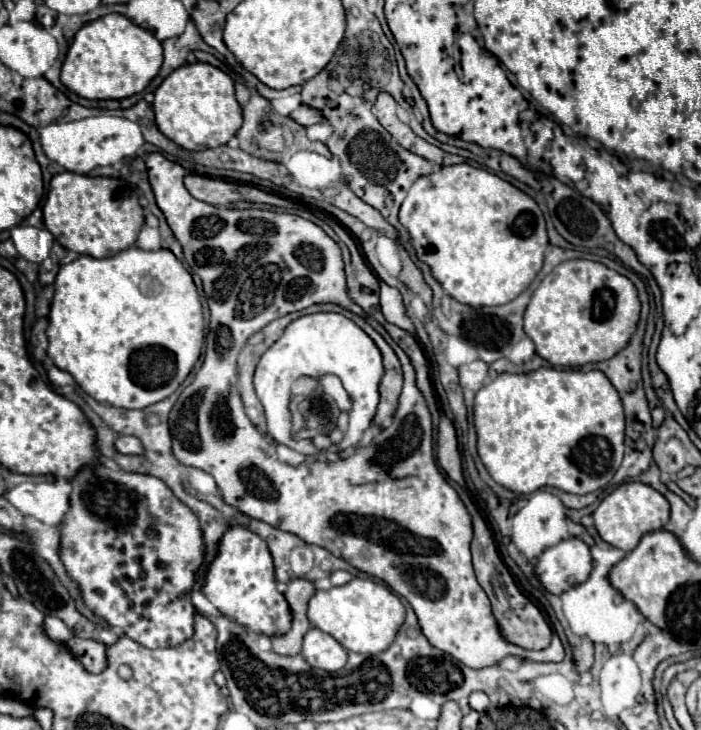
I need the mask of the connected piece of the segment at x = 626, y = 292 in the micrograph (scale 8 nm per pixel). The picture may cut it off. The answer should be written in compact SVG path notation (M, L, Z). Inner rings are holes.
M589 259L559 263L535 289L525 311L525 333L553 367L581 367L615 357L631 341L641 301L631 279Z

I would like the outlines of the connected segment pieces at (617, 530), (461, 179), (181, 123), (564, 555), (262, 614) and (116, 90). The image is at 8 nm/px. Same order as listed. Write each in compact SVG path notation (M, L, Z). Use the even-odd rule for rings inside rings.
M629 481L629 483L619 485L611 495L607 495L601 501L597 511L593 513L593 521L603 541L629 553L637 547L639 539L645 533L663 529L663 525L669 521L669 501L651 485Z
M469 163L441 167L431 175L419 177L401 205L399 221L409 231L417 257L431 267L433 277L443 285L445 293L451 293L459 303L475 307L505 305L525 291L541 271L549 245L539 205L509 181Z
M191 63L175 69L155 91L155 123L159 131L187 151L203 151L225 145L243 125L241 105L235 99L235 83L219 67Z
M571 537L555 547L543 551L535 563L535 573L549 593L561 595L567 589L583 583L593 569L589 547L579 539Z
M231 527L223 535L219 555L209 565L203 593L225 617L233 617L235 623L251 629L257 635L275 637L285 635L291 629L291 607L285 595L277 589L271 551L259 535L245 527Z
M119 13L99 17L81 27L67 51L61 81L85 99L123 99L143 91L163 63L161 41Z

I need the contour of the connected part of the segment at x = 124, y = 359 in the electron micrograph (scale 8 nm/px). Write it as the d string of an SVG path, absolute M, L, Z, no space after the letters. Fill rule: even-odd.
M129 247L113 257L105 257L105 259L95 259L91 255L81 255L75 261L63 265L55 277L55 297L51 303L48 314L47 339L49 339L49 349L47 355L53 359L53 363L63 369L69 371L75 379L75 383L87 393L91 395L95 401L99 403L107 403L113 407L121 407L121 409L145 409L147 405L153 405L165 397L169 397L191 373L191 369L195 367L199 355L201 355L201 347L203 347L205 339L206 322L203 316L201 299L197 293L197 287L193 283L193 277L189 275L189 271L185 271L185 267L181 265L181 261L169 251L169 249L159 249L159 251L143 251L139 247Z

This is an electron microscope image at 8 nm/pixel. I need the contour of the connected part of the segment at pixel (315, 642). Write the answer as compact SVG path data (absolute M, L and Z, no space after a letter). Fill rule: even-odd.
M311 627L305 633L301 655L311 667L325 669L329 673L339 671L347 663L347 651L339 645L339 641L317 627Z

